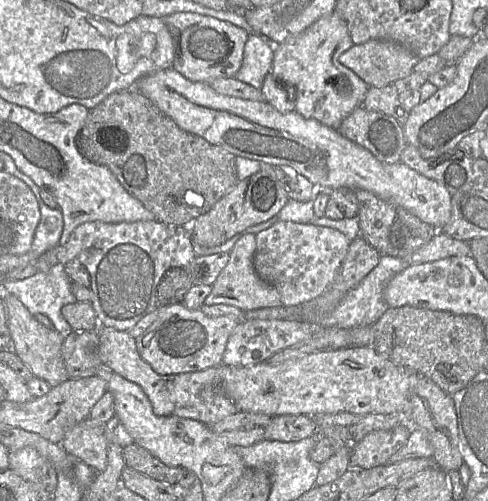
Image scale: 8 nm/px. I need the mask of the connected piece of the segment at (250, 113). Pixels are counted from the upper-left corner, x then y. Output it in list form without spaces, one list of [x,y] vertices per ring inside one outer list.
[[[172,68],[145,75],[134,86],[181,129],[198,135],[235,156],[257,160],[271,166],[290,166],[305,176],[318,190],[333,191],[339,188],[367,190],[387,202],[404,208],[438,231],[450,220],[452,195],[443,185],[402,162],[388,164],[378,160],[368,149],[347,139],[339,130],[326,126],[316,119],[304,118],[295,110],[281,113],[266,101],[252,101],[219,94],[209,84],[193,82]]]

